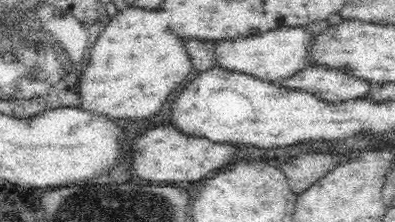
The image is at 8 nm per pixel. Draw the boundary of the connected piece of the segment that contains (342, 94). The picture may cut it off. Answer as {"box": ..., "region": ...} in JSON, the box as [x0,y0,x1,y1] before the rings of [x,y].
{"box":[280,66,369,103],"region":[[[303,66],[291,73],[291,76],[283,77],[280,87],[284,90],[309,92],[319,100],[338,103],[363,98],[369,84],[339,70],[328,70],[323,66]]]}

